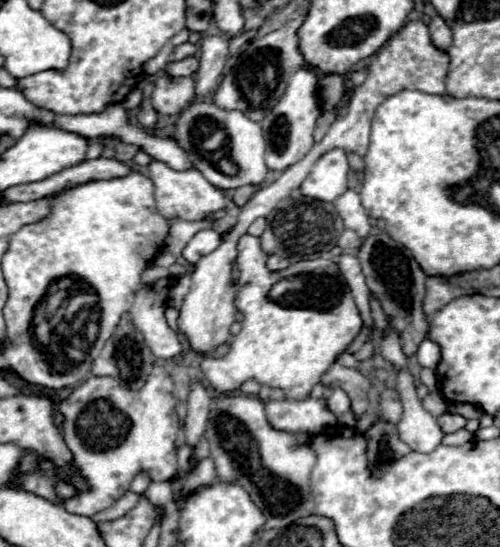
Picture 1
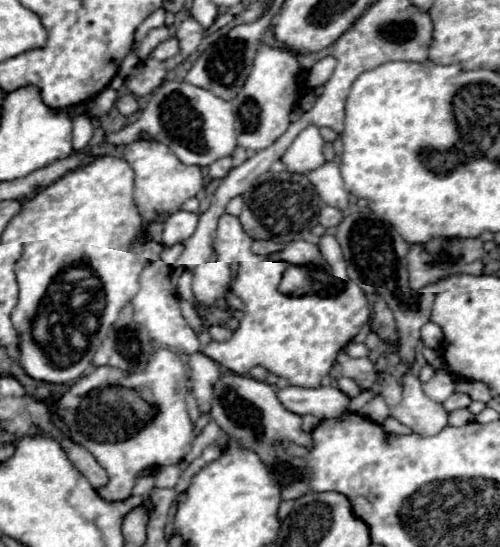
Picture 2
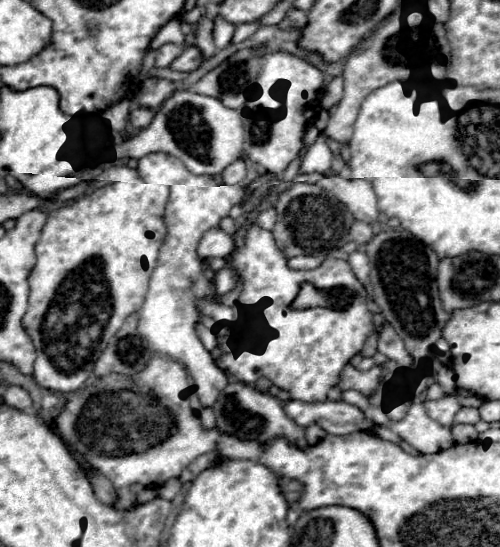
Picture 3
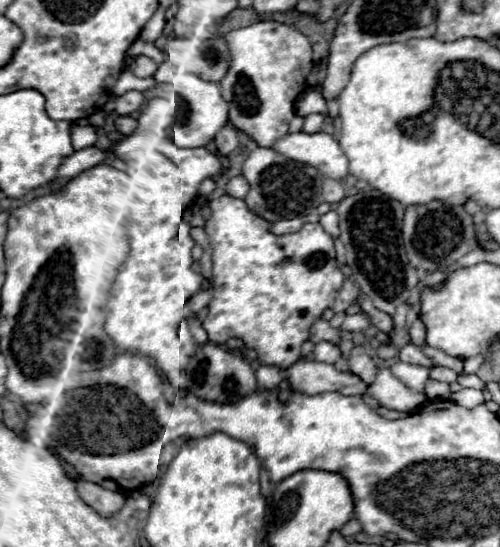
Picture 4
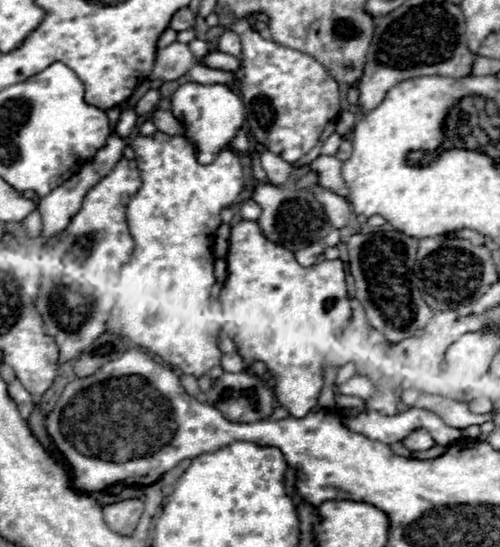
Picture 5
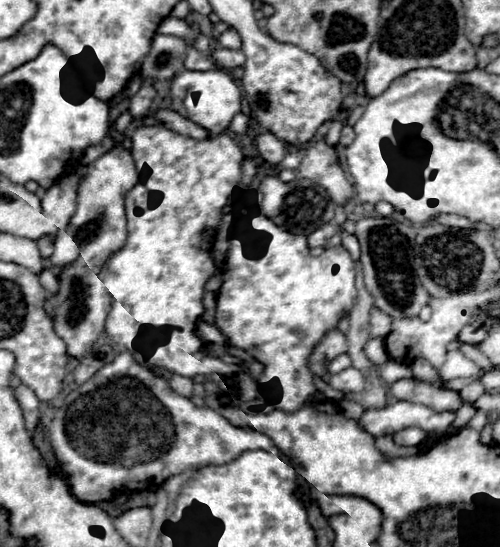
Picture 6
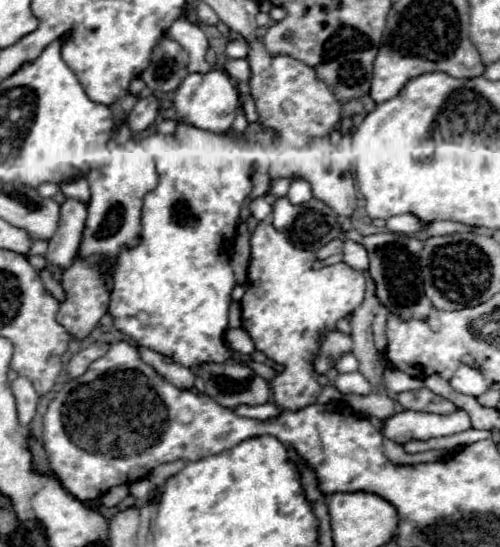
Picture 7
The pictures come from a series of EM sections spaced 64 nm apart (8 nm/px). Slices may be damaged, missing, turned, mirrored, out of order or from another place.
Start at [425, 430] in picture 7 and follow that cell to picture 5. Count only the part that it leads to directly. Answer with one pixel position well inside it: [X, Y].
[376, 426]

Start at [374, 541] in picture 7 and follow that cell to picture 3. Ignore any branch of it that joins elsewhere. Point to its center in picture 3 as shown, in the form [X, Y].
[333, 546]

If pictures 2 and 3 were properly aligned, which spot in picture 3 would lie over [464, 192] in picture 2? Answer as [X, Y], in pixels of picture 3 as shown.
[496, 215]

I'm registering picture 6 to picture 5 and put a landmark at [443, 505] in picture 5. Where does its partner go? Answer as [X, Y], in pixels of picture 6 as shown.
[427, 501]

